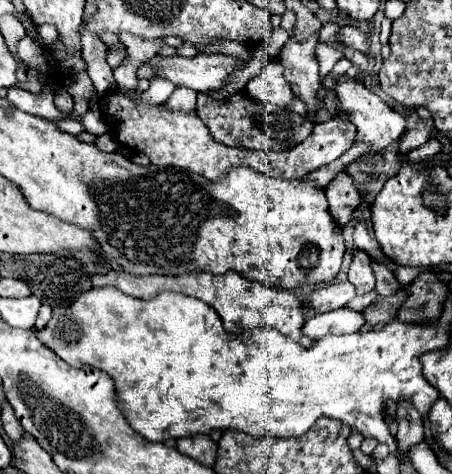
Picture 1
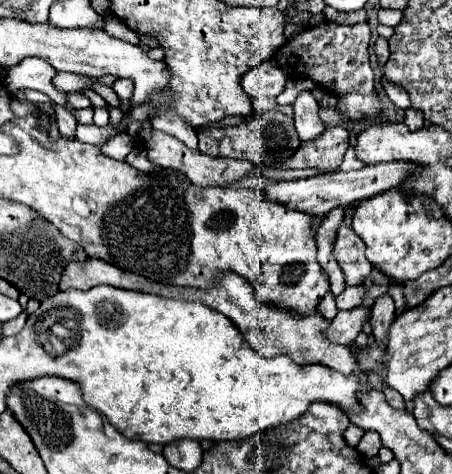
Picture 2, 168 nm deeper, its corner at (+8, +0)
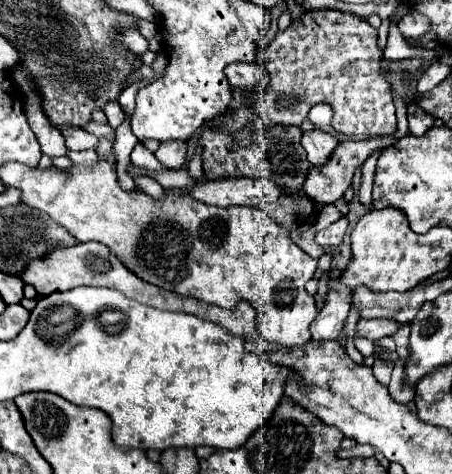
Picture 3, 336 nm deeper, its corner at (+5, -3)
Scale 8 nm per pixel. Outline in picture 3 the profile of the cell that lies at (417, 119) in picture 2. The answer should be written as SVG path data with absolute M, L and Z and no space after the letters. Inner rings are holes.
M409 103L407 119L409 119L409 133L411 135L423 135L435 123L435 119L431 115L427 115L427 111L423 111L415 103Z

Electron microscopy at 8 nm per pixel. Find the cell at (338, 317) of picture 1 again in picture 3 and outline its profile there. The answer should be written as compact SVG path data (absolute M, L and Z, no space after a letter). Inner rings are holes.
M359 319L355 339L365 337L365 339L375 341L375 339L393 335L397 327L399 327L399 323L393 321L393 319Z

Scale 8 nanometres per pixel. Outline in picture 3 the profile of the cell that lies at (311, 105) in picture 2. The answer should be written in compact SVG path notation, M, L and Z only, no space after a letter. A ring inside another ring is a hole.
M311 129L311 131L303 131L301 145L307 151L309 163L311 165L321 165L329 159L333 149L337 147L337 137L325 133L325 131L319 131L319 129Z

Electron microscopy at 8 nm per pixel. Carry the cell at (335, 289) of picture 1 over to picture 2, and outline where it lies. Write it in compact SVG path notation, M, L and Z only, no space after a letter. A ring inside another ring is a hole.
M358 284L358 286L350 286L350 288L346 288L346 290L336 298L338 310L352 310L352 308L362 306L362 298L364 298L364 294L366 294L364 284Z

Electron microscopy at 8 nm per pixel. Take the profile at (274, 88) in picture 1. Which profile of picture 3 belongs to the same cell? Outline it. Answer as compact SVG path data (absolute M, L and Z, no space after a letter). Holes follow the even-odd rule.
M231 63L225 69L225 75L227 75L229 83L241 91L255 89L257 85L267 85L267 81L269 81L265 67L259 63Z

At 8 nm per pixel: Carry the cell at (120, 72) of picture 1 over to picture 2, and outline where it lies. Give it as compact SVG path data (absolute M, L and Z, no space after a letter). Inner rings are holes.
M104 16L104 20L106 20L106 28L104 28L104 30L106 30L110 36L120 38L120 40L126 40L126 42L130 42L130 44L140 44L138 34L134 34L130 28L126 28L116 16Z

